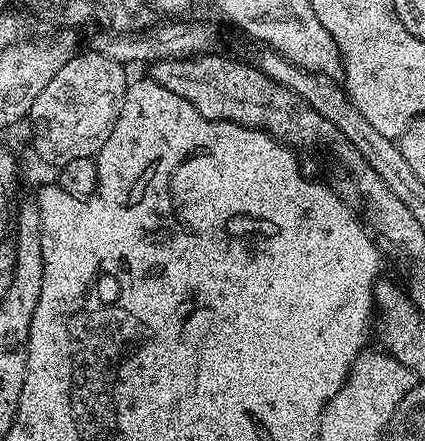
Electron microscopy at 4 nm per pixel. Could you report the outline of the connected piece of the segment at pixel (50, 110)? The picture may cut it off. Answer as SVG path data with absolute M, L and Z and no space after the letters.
M79 51L53 75L45 91L37 95L29 114L35 153L45 164L62 167L73 159L94 158L99 154L119 118L129 84L127 71L113 63L113 59L105 59L105 55Z

